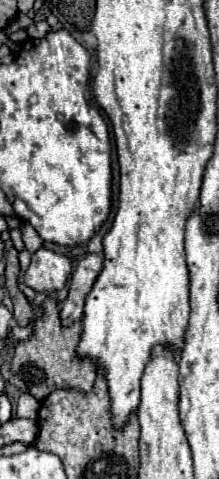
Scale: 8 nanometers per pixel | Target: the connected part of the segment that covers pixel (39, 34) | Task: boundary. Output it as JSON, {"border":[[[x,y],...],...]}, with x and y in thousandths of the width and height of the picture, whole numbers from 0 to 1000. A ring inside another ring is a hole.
{"border":[[[201,42],[151,48],[119,61],[119,65],[132,77],[151,81],[187,81],[205,77],[215,69],[233,67],[237,61],[224,50]]]}

